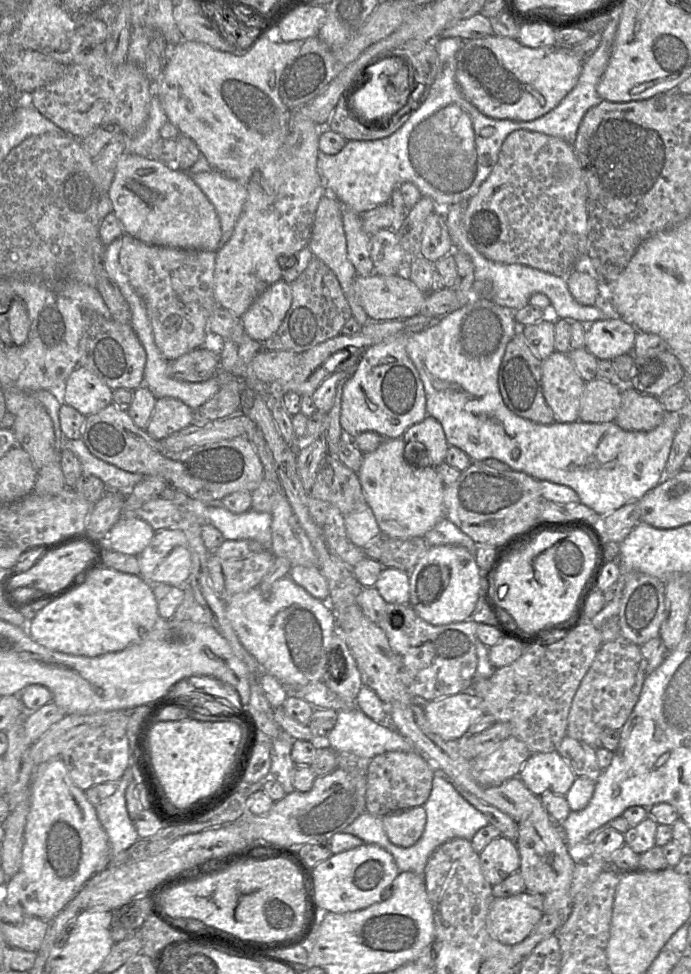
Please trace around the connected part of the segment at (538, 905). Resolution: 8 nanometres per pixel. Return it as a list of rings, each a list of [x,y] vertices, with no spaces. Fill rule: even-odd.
[[[522,892],[494,898],[486,919],[489,934],[505,945],[522,942],[544,915],[544,897]]]

